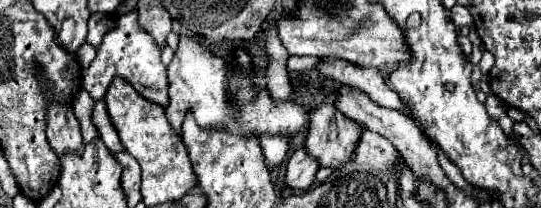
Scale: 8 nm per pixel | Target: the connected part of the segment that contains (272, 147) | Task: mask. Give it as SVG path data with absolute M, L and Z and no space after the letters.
M258 137L258 141L268 165L280 165L284 161L290 143L288 137Z

